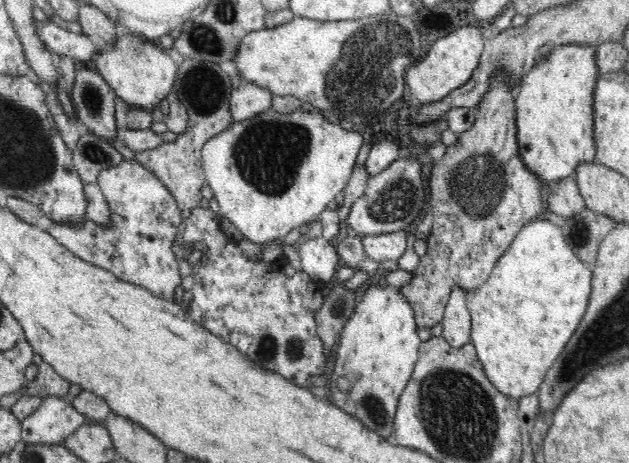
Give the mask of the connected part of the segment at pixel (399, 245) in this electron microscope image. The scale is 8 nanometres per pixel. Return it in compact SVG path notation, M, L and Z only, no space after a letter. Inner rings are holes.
M405 230L379 235L362 236L363 248L368 258L375 262L398 261L407 251L407 233Z

